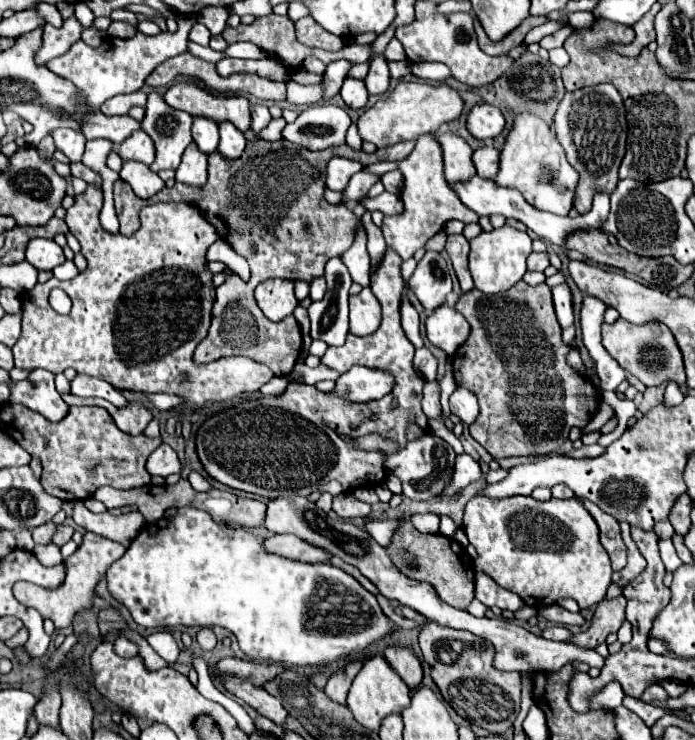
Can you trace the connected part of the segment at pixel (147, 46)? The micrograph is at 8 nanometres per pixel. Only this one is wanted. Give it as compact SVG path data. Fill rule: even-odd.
M178 17L178 31L176 33L160 33L154 37L148 37L144 33L136 33L130 39L118 39L118 37L108 37L104 39L104 43L100 47L90 47L84 41L76 41L68 53L64 53L62 57L52 59L46 67L72 81L78 83L78 91L86 93L86 99L90 105L100 107L108 97L114 97L118 93L132 93L138 91L146 77L166 59L176 57L180 53L186 51L188 45L188 33L190 27L194 25L194 17Z

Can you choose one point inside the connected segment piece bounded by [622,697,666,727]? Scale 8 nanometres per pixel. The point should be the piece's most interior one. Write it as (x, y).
(648, 714)

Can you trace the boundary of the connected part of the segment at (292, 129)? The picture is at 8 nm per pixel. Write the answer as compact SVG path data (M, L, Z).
M330 103L310 105L298 115L294 123L288 123L282 129L282 139L318 151L342 145L350 123L352 121L348 113L336 105Z

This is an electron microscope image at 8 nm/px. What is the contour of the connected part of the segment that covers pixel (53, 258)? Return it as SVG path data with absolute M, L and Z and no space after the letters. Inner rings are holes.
M30 239L26 247L26 261L34 265L38 271L52 271L56 265L64 263L66 257L62 247L54 239Z

